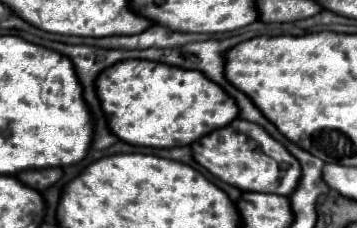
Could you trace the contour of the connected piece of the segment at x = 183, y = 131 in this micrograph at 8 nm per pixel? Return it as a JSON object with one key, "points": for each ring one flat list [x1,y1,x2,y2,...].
{"points":[[129,59,99,73,97,97,115,137,129,145,177,147,229,125,239,109,235,101,199,71,187,71,155,61]]}

